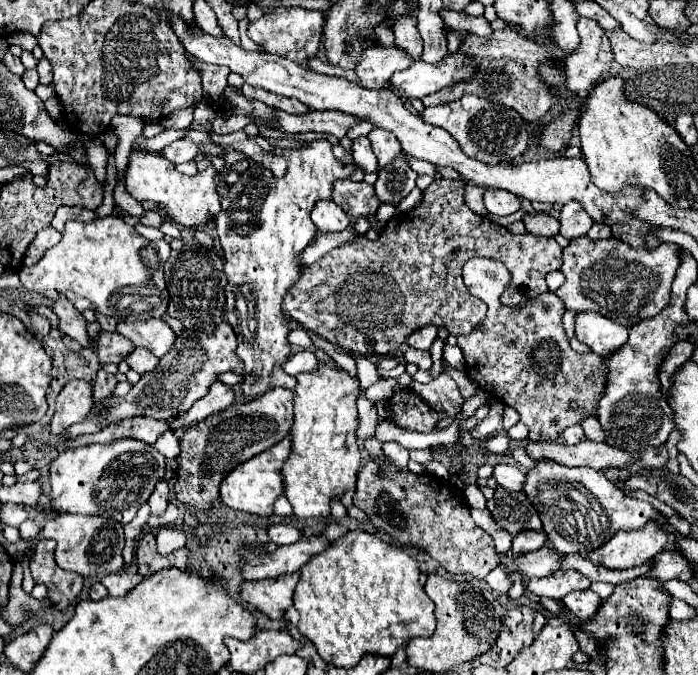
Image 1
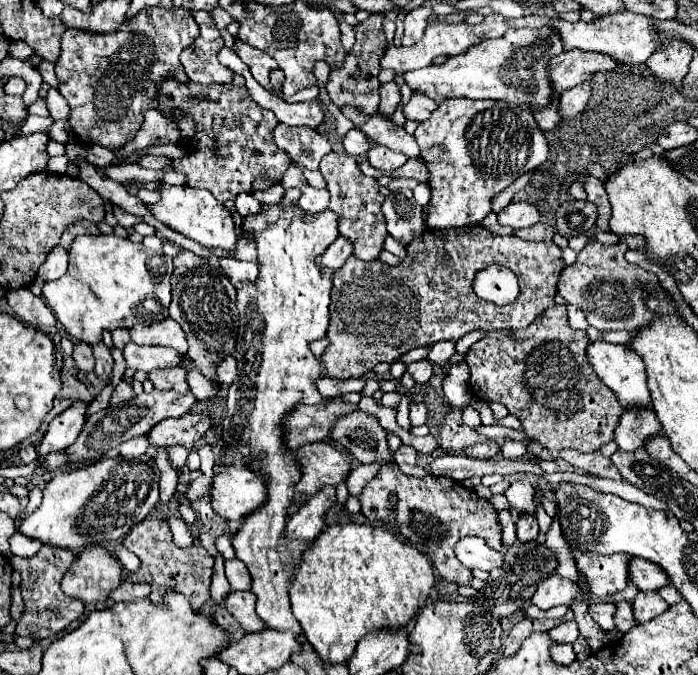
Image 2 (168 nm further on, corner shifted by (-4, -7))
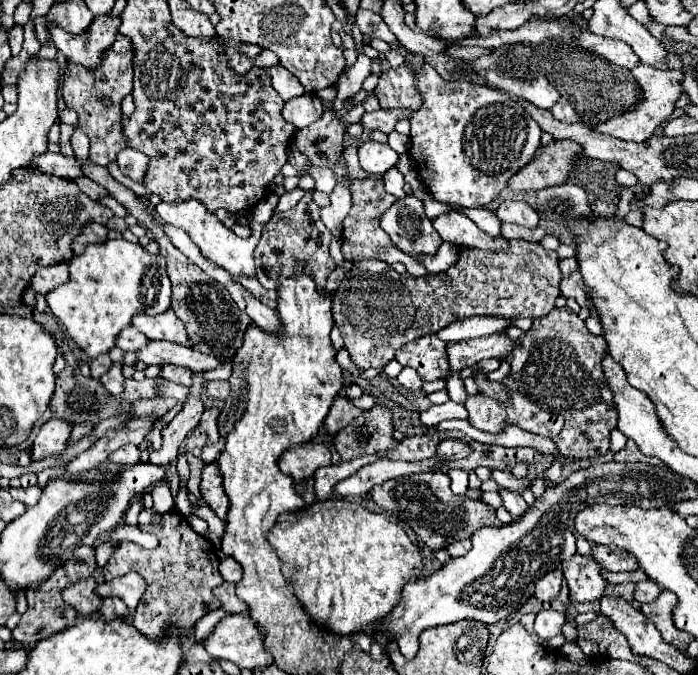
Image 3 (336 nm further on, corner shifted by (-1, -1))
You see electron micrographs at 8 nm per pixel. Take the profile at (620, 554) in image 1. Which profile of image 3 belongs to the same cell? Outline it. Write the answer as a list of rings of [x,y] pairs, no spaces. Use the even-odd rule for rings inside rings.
[[[574,554],[568,562],[562,562],[564,578],[570,588],[570,602],[594,602],[604,596],[606,580],[600,576],[600,566],[590,556]]]

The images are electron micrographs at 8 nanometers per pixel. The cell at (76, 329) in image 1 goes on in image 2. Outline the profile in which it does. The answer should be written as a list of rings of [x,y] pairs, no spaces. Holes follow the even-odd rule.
[[[99,342],[99,344],[93,344],[93,356],[95,356],[95,374],[107,382],[109,380],[109,374],[111,374],[111,368],[113,368],[113,360],[111,360],[111,354],[109,354],[109,348]]]

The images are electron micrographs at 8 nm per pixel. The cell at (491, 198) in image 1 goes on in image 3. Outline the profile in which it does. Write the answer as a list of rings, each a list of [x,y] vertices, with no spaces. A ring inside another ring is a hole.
[[[518,200],[502,202],[500,208],[496,210],[496,216],[500,218],[500,222],[512,222],[512,224],[520,224],[526,228],[536,228],[540,222],[536,210],[530,204],[518,202]]]

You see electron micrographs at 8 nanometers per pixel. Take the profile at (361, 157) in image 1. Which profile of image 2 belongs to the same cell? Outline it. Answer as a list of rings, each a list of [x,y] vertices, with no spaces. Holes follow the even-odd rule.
[[[353,128],[353,130],[347,132],[347,136],[343,140],[343,146],[345,146],[347,154],[359,158],[359,156],[367,154],[367,150],[371,148],[371,142],[369,142],[369,138],[363,132],[359,132],[359,130]]]

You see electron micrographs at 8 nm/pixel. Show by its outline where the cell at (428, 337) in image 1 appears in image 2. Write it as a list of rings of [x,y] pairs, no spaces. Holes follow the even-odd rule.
[[[439,342],[439,344],[431,344],[427,350],[427,360],[431,360],[435,366],[443,366],[447,364],[447,360],[455,354],[455,344],[451,342]]]

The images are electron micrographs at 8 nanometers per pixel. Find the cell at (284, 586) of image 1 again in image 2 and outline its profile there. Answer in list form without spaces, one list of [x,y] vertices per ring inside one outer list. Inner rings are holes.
[[[231,592],[225,604],[227,604],[229,614],[233,614],[247,632],[257,632],[265,628],[265,624],[255,614],[255,594],[253,592]]]

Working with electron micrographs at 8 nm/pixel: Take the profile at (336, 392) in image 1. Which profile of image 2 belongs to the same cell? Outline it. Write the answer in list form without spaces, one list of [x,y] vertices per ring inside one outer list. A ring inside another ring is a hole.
[[[331,438],[301,446],[295,450],[295,456],[299,456],[299,464],[303,464],[303,476],[295,486],[295,506],[301,506],[325,486],[339,486],[353,468],[353,456],[347,456],[343,448],[335,448]]]

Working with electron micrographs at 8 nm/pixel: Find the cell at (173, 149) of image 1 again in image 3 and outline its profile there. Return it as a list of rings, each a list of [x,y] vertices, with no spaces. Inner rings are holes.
[[[124,148],[124,150],[118,154],[116,162],[118,162],[122,174],[128,176],[128,178],[132,178],[132,180],[136,180],[136,182],[142,180],[144,172],[146,172],[146,168],[148,168],[148,158],[146,158],[142,152],[136,152],[136,150],[132,150],[132,148]]]

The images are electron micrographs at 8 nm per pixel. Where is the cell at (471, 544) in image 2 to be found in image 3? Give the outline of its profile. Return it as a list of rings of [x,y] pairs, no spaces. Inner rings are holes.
[[[458,540],[446,546],[446,550],[450,552],[450,556],[464,556],[470,550],[470,540]]]

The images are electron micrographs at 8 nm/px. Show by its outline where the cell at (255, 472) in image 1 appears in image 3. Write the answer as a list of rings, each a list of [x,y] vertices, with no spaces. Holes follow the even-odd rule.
[[[206,464],[202,470],[202,484],[200,484],[202,500],[210,506],[210,510],[224,520],[228,512],[228,498],[224,496],[222,488],[222,478],[220,478],[220,468],[216,464]]]

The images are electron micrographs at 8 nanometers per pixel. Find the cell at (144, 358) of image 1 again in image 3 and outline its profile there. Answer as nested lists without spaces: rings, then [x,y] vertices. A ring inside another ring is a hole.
[[[164,364],[160,376],[170,382],[176,382],[176,384],[184,384],[184,386],[192,384],[192,370],[176,366],[176,364]]]

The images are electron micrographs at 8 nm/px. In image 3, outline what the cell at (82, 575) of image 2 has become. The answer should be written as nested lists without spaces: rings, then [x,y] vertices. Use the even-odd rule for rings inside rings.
[[[88,578],[66,588],[62,596],[64,596],[64,602],[70,604],[78,614],[90,616],[90,614],[96,614],[102,606],[102,598],[98,598],[94,590],[96,590],[94,578]]]

